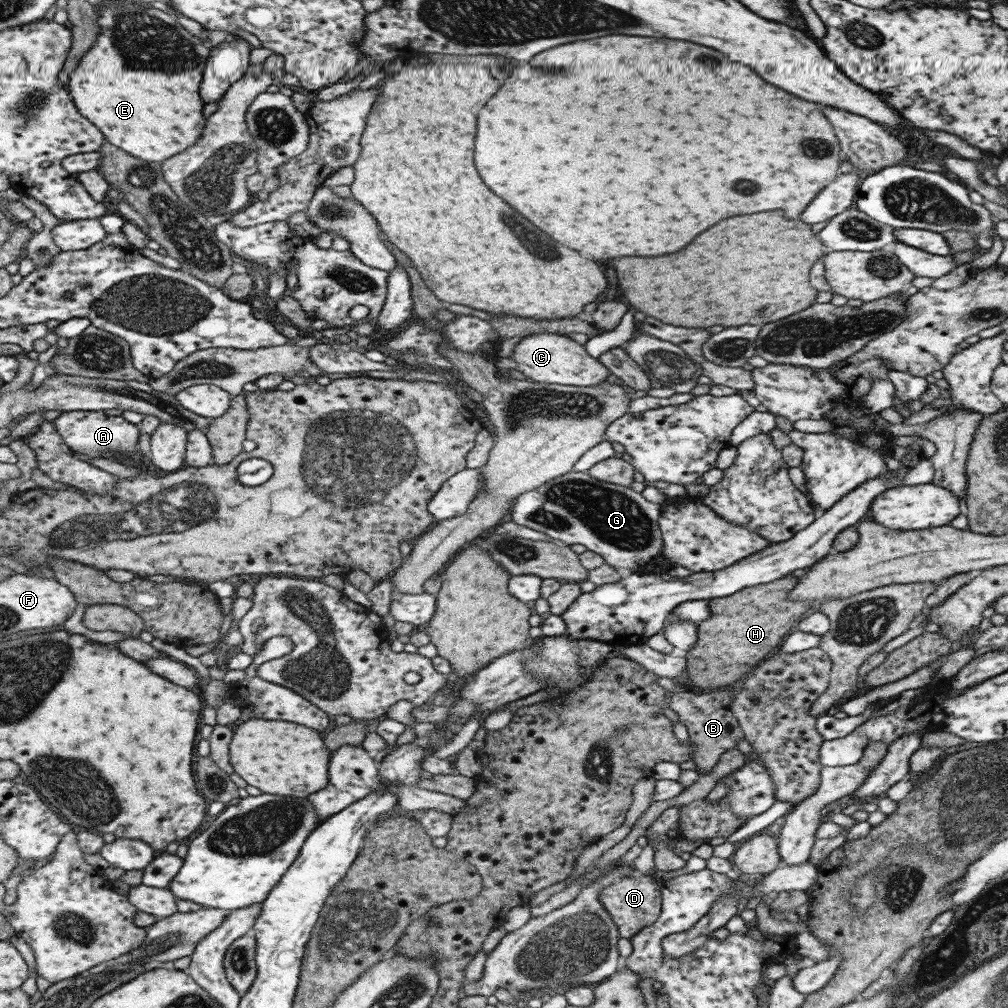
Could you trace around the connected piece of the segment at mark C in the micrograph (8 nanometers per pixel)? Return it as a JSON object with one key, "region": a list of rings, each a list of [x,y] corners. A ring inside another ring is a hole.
{"region":[[[551,333],[533,334],[523,338],[514,348],[513,357],[510,360],[497,358],[493,364],[499,369],[519,371],[528,380],[547,385],[589,387],[611,380],[609,370],[598,358],[589,357],[584,350],[584,345],[577,344],[565,336]]]}

